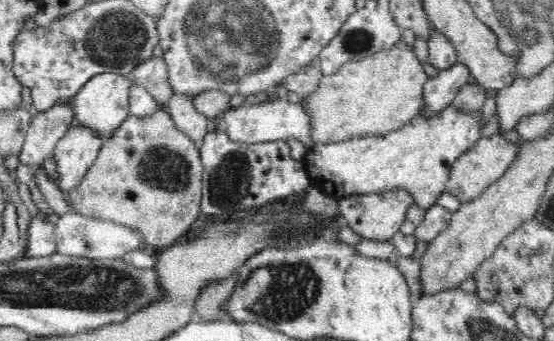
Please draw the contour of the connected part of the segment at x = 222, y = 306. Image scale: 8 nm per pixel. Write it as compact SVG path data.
M239 271L231 279L213 283L211 287L203 289L203 293L198 297L197 303L195 303L194 318L203 321L230 319L229 301L231 301L236 281L239 279L238 273Z

